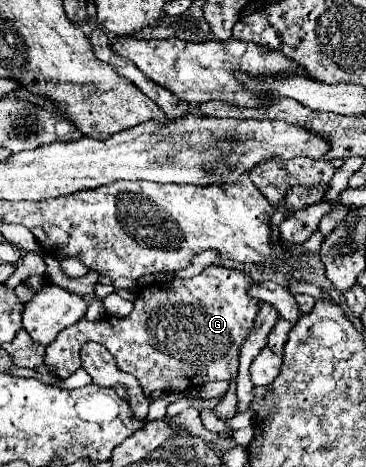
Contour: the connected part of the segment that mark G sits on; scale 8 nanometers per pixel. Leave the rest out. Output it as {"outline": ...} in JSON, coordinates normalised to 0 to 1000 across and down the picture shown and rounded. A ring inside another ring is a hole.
{"outline":[[[574,567],[563,572],[541,593],[525,597],[470,597],[443,610],[399,615],[377,627],[366,645],[366,666],[350,679],[317,683],[317,679],[284,679],[273,687],[240,687],[219,683],[208,696],[186,700],[126,743],[126,782],[153,790],[153,803],[164,812],[180,812],[219,786],[219,747],[240,730],[262,730],[284,739],[317,769],[322,786],[344,799],[361,799],[399,846],[415,837],[508,837],[514,829],[541,829],[563,816],[590,812],[639,812],[650,803],[650,752],[683,713],[689,687],[699,670],[710,666],[705,640],[683,640],[683,615],[694,610],[694,597],[667,576],[634,576],[612,567]]]}

